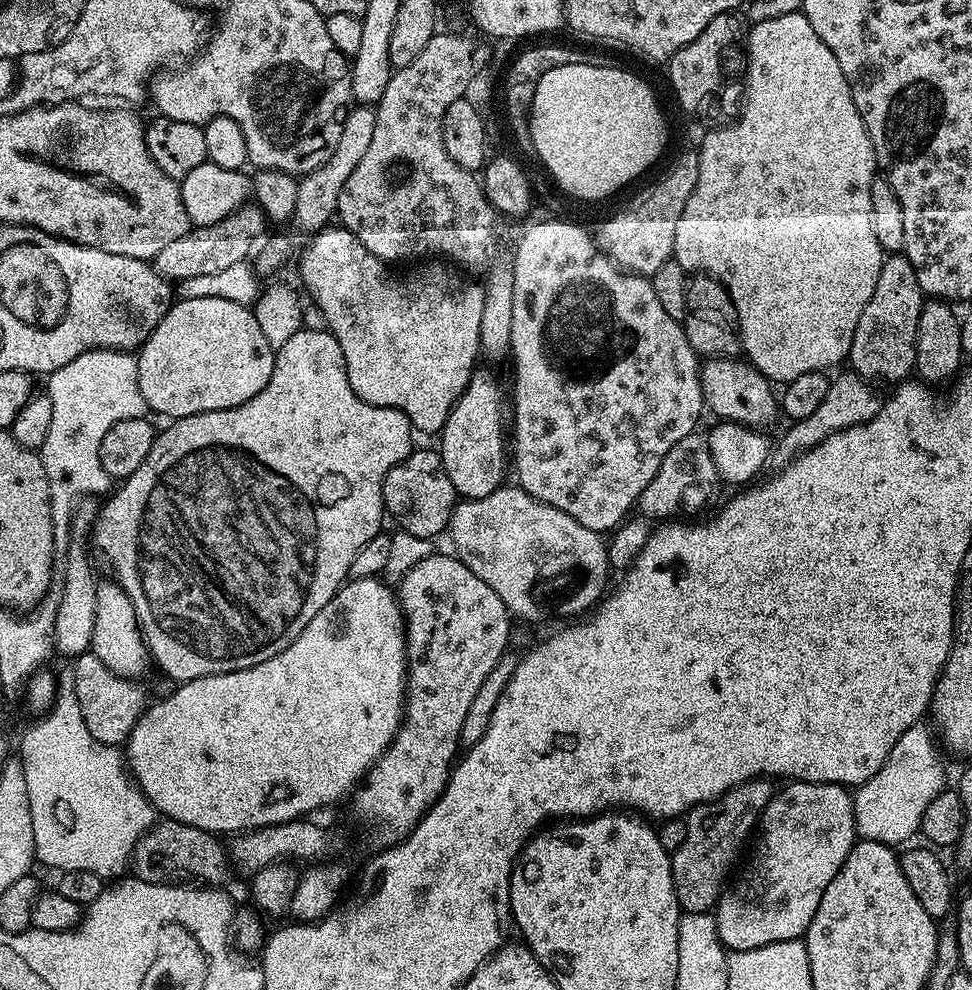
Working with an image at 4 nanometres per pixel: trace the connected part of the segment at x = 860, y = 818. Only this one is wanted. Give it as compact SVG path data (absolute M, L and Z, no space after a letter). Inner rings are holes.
M921 722L910 726L910 730L906 730L906 734L898 738L898 742L894 742L894 750L890 750L886 762L882 762L882 770L878 770L874 778L870 778L865 784L855 789L852 805L854 806L856 834L859 839L882 842L889 846L904 843L907 845L909 843L907 840L919 833L922 814L926 814L926 806L930 806L930 802L934 802L934 798L938 798L938 794L945 791L944 760L940 757L942 748L933 729L931 727L928 729L926 724Z

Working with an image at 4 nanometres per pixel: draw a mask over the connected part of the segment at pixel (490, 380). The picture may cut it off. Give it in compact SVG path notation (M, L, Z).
M473 371L466 390L454 402L450 414L446 418L444 428L438 434L438 451L442 458L442 466L454 486L457 497L466 500L486 498L486 494L494 494L505 483L504 471L509 471L510 456L504 453L504 412L500 409L500 399L504 392L496 385L496 380L488 372Z

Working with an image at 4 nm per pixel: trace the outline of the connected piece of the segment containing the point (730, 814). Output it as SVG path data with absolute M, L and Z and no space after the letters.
M768 778L747 780L716 800L700 804L687 813L684 820L686 839L676 852L671 853L674 890L684 912L712 912L720 903L729 883L728 875L744 848L744 839L753 835L765 806L772 801L772 784Z

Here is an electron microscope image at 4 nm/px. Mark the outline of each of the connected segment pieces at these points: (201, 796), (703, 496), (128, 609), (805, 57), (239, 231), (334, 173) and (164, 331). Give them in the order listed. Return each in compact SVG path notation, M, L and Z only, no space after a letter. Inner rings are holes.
M374 576L361 580L349 579L337 590L336 596L330 598L330 602L326 602L326 606L322 606L314 618L310 618L306 630L302 630L302 634L298 634L298 638L290 642L286 650L274 654L274 658L266 658L266 662L258 662L258 666L250 666L246 670L185 680L173 687L176 689L165 700L157 704L149 703L145 707L134 730L128 735L126 763L136 784L161 817L186 822L186 826L198 826L198 830L213 834L241 834L271 824L290 823L291 820L307 817L310 814L307 812L328 808L339 800L347 801L351 797L374 762L378 762L378 758L390 746L404 715L408 663L408 650L404 647L404 614L400 610L397 593L393 589L391 592L382 581Z
M694 431L664 455L662 466L658 466L658 474L654 474L650 486L642 490L638 512L641 517L652 522L688 518L684 516L692 516L695 512L702 511L707 504L714 503L720 487L722 481L710 454L707 435Z
M115 582L97 583L98 610L94 612L94 636L92 638L91 655L102 662L114 674L125 676L128 680L139 681L140 675L150 668L148 644L140 632L140 623L136 617L134 604L122 590L122 586Z
M803 11L791 12L778 18L755 21L746 32L746 75L744 77L744 102L735 122L713 127L698 146L698 186L678 218L678 230L674 230L672 259L678 261L689 274L713 276L724 284L736 311L738 335L747 363L754 365L767 380L787 382L802 378L811 372L827 373L835 364L844 364L854 342L854 330L858 330L858 318L874 294L878 274L884 265L886 254L874 238L874 226L870 222L870 186L878 174L878 165L870 134L854 106L852 88L838 66L838 58L830 54L830 46L814 34L814 26L804 17Z
M245 203L244 207L237 208L218 222L189 227L188 232L182 234L182 238L177 238L162 250L158 250L150 263L156 273L169 282L227 270L229 266L234 266L234 262L245 262L253 255L254 249L265 239L264 224L266 225L264 212L255 203Z
M353 106L346 114L346 122L342 126L342 135L338 138L338 146L334 146L334 154L322 166L309 172L298 183L298 202L294 202L294 214L290 224L300 232L315 234L333 219L338 206L338 194L342 194L342 186L346 186L346 178L354 174L354 166L362 162L362 154L366 154L374 134L376 109L372 106Z
M180 298L168 309L168 313L158 322L158 326L150 334L150 338L141 344L136 356L136 365L138 366L138 386L142 390L142 398L146 398L149 409L153 413L161 412L167 418L179 418L181 416L193 416L199 412L213 412L214 410L226 410L234 406L242 406L242 402L250 402L266 382L270 382L270 374L274 370L276 354L266 342L262 334L262 329L258 327L258 318L255 311L249 305L239 304L238 302L226 302L226 298L190 298L189 300Z

